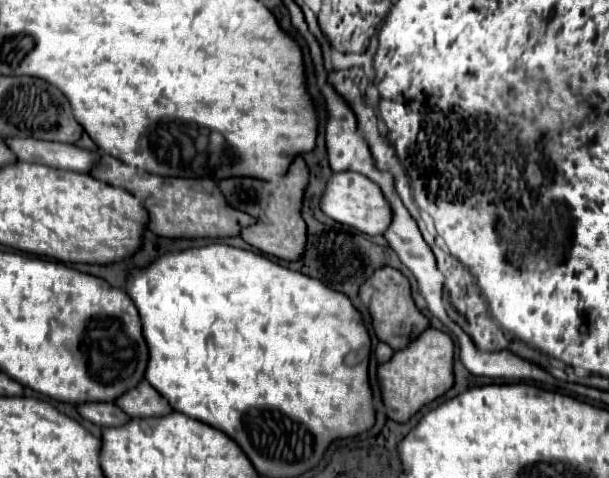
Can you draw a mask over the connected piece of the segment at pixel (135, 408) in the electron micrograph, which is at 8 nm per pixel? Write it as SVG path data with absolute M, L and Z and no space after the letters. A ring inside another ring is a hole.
M141 381L137 389L129 389L129 393L117 397L115 405L129 417L159 417L173 411L171 405L147 381Z

